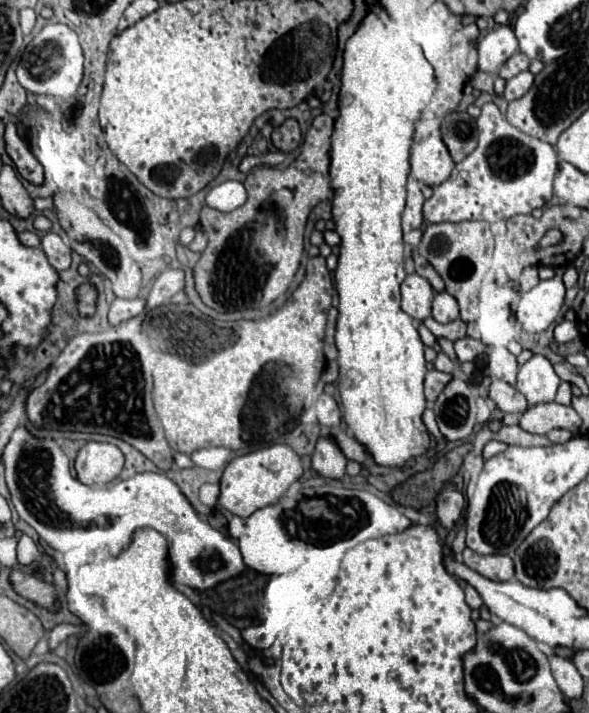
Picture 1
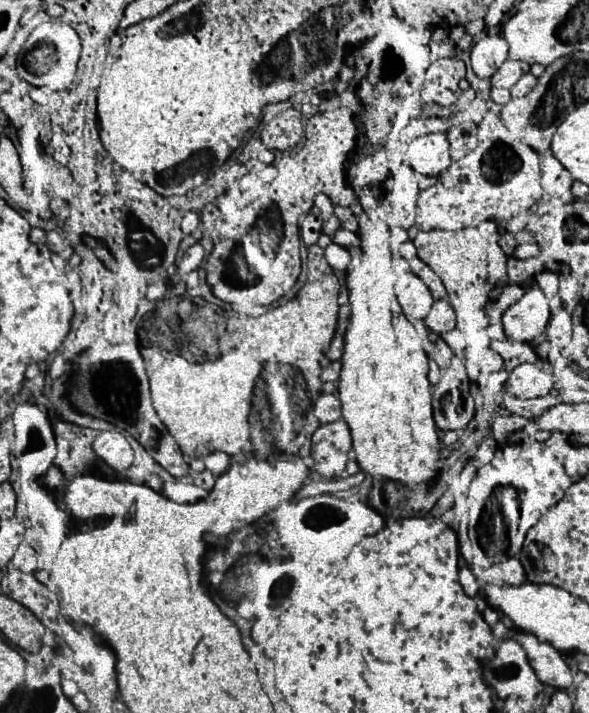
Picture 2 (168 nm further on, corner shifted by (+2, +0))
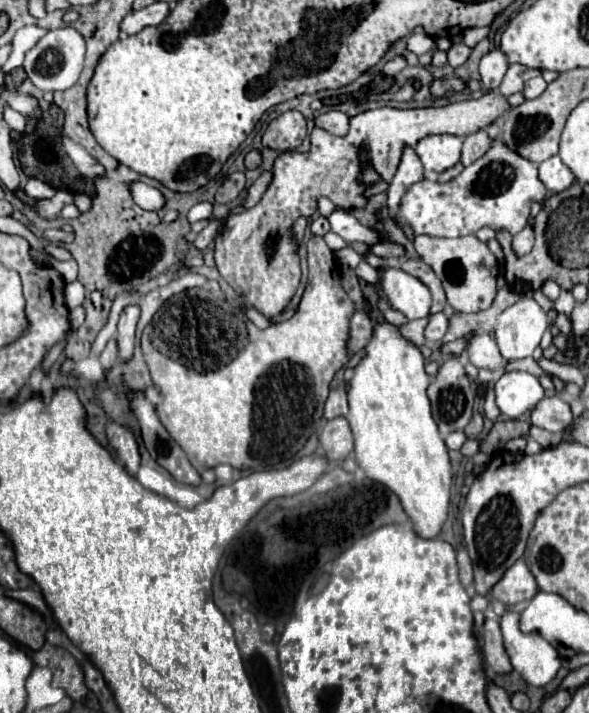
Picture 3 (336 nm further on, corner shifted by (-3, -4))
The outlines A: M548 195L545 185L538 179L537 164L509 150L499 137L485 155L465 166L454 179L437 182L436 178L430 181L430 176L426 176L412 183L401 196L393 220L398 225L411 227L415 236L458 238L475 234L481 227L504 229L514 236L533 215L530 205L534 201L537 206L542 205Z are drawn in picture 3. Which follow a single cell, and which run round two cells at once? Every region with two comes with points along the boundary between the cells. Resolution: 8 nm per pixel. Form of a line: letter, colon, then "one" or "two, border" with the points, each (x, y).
A: one

